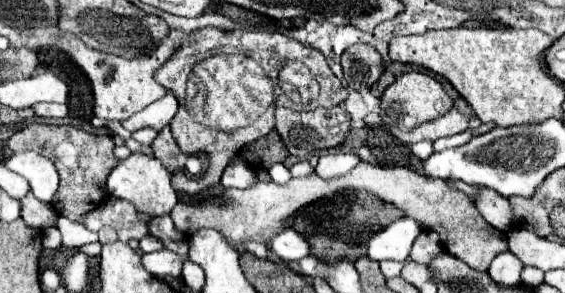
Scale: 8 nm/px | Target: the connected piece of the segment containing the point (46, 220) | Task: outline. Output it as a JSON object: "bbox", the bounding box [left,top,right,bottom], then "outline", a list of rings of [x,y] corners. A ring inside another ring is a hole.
{"bbox":[20,192,56,232],"outline":[[[28,192],[24,196],[24,200],[20,200],[20,202],[22,202],[22,216],[24,216],[26,224],[32,224],[32,228],[42,230],[42,232],[54,226],[54,222],[56,222],[54,210],[50,206],[46,206],[44,202],[36,200],[32,192]]]}

